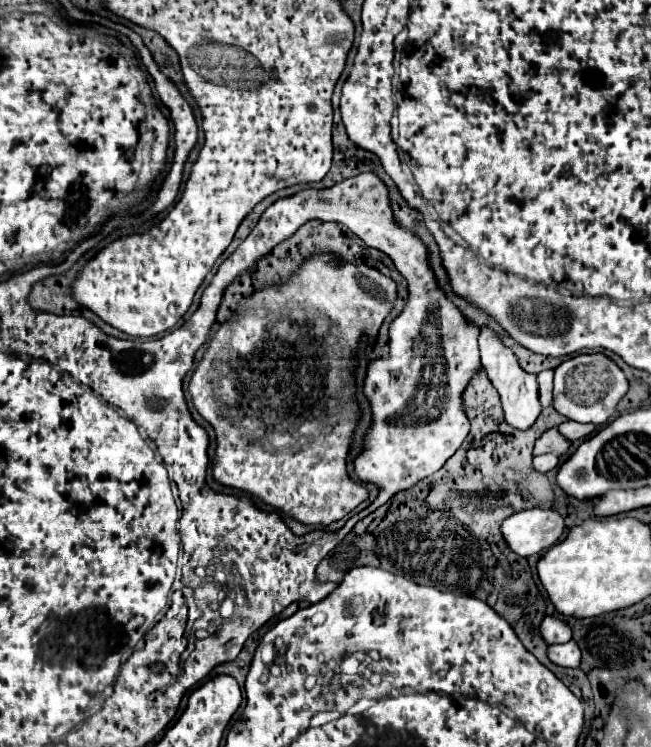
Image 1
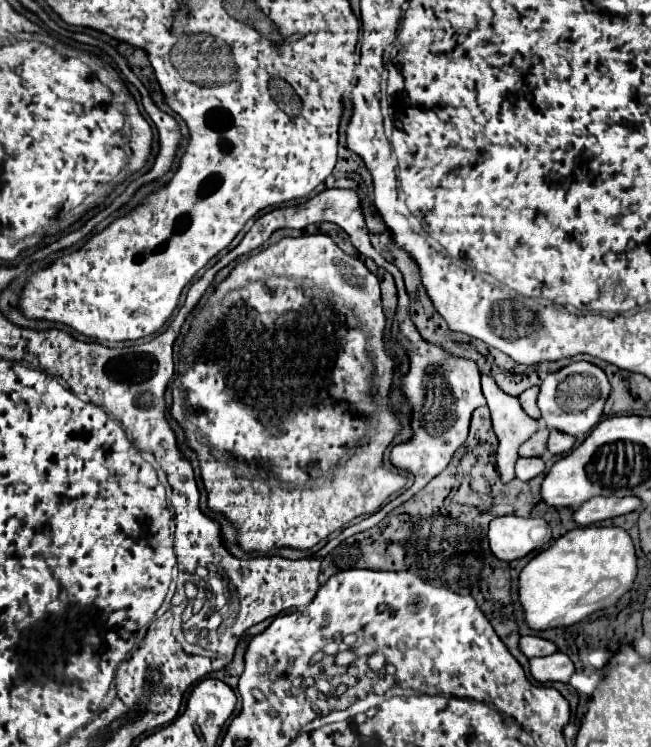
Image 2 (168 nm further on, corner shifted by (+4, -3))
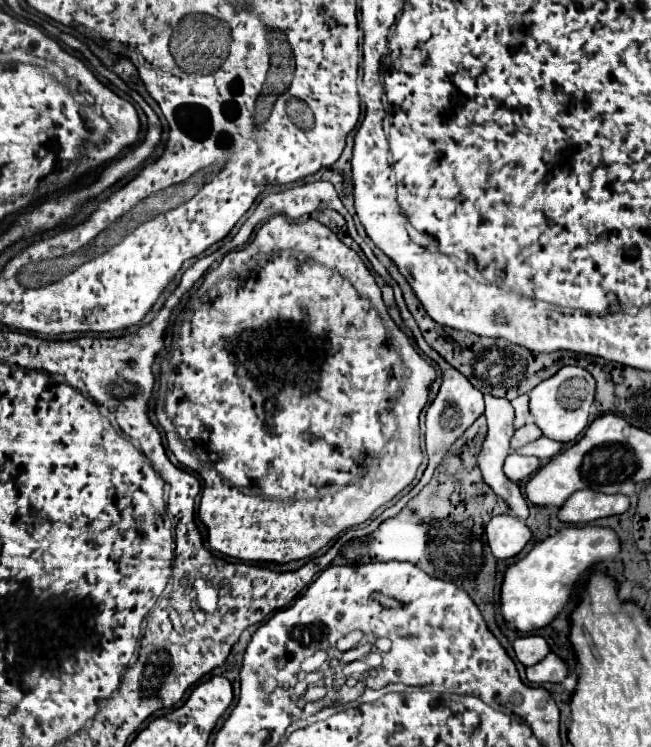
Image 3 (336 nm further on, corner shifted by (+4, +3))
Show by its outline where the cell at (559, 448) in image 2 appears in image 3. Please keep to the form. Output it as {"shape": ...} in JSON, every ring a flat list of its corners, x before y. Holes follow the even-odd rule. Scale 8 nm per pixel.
{"shape":[[541,436,539,440,535,440,535,442,527,444,527,446,523,446,517,454,535,456,535,458,539,458,539,460,551,460,553,456,557,456,557,454,561,452,561,448,563,448,563,444,559,444,559,442,555,442,555,440,549,440,549,438,545,438,545,436]]}

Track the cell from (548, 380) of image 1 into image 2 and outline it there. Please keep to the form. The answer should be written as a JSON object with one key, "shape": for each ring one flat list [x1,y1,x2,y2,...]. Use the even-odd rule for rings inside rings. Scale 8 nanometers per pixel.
{"shape":[[531,386,531,388,527,388,527,390,519,396,521,406,525,408,525,412,529,412,529,416,531,416,531,418,539,418,537,396,539,396,539,386]]}

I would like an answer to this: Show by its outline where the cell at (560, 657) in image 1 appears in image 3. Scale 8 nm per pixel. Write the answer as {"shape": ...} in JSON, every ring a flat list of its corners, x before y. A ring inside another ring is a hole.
{"shape":[[553,652,547,654,541,662,527,668,527,680,533,684,545,684,545,682,563,682,567,676,567,664,555,656]]}

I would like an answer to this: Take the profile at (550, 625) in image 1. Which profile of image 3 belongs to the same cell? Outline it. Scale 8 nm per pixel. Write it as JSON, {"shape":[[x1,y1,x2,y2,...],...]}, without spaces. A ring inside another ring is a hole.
{"shape":[[521,636,513,642,513,650,523,666,533,666,551,652,541,636]]}

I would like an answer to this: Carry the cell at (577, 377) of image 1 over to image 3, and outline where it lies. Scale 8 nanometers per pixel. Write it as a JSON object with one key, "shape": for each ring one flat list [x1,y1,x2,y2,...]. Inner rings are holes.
{"shape":[[565,366,555,376,543,380,529,394,529,410,543,436,557,442,573,442,589,424,589,410,595,396,595,380,585,368]]}

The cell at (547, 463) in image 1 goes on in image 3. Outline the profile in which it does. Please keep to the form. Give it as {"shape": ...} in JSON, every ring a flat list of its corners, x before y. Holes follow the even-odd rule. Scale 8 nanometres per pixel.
{"shape":[[509,454,503,466,505,476,509,476,511,482,521,482,535,474,539,468,539,460,535,456,519,456,519,454]]}

